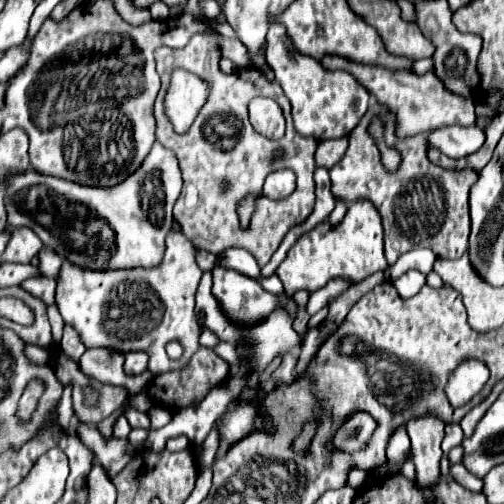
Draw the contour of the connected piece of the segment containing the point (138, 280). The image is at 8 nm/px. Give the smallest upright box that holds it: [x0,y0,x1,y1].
[55,231,201,375]

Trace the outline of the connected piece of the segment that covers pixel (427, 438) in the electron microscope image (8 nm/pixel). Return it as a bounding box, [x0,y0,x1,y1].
[407,415,445,487]

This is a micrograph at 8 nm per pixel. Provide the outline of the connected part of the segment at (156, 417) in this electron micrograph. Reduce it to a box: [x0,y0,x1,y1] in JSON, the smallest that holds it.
[149,407,171,431]

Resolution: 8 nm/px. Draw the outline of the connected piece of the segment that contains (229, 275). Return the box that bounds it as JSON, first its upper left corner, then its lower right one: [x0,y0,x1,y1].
[213,265,297,325]

